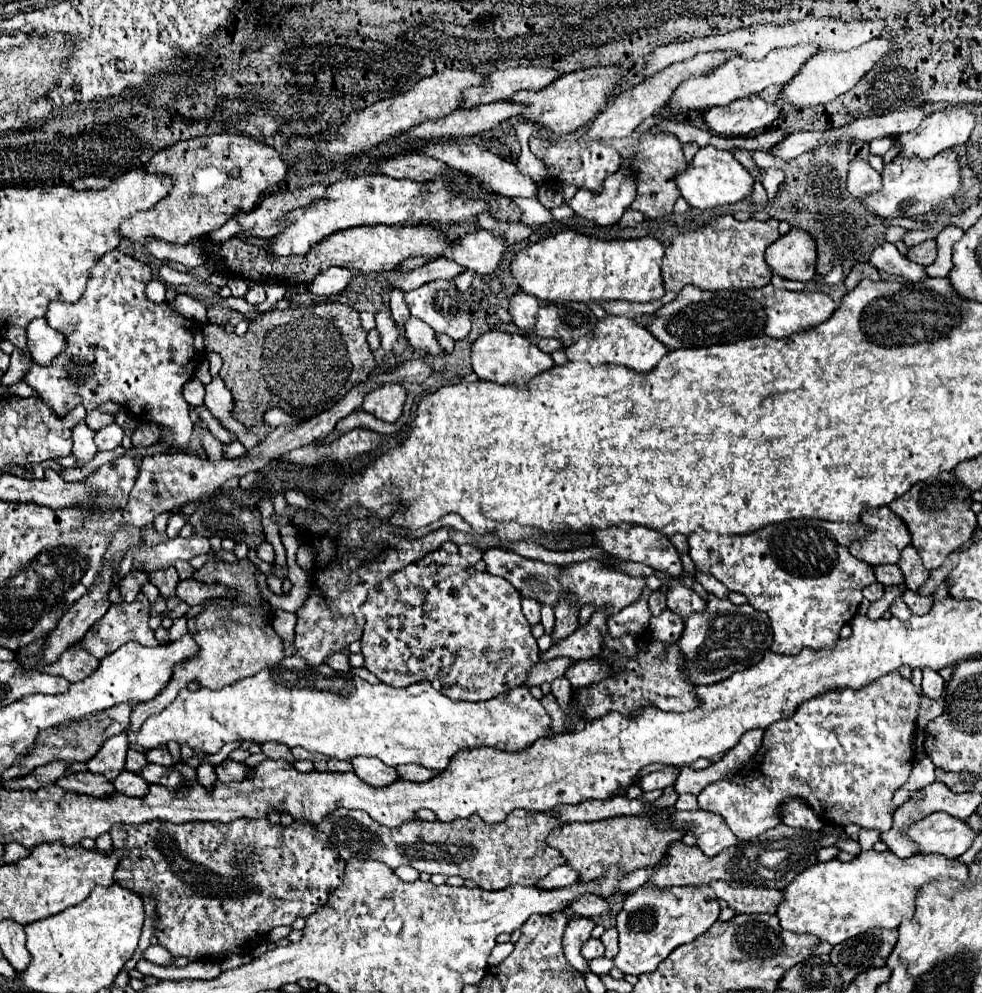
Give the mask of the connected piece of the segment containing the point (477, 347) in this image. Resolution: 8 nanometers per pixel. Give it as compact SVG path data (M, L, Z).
M489 330L481 334L481 338L473 344L473 372L481 380L491 380L497 384L529 384L533 376L541 374L543 370L549 370L555 366L553 358L537 348L533 340L521 334L503 334L497 330Z

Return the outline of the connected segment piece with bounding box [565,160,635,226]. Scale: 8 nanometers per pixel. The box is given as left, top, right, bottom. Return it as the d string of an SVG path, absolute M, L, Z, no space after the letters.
M625 160L621 170L605 180L603 192L593 194L589 190L577 190L577 194L565 204L577 216L593 220L601 226L617 224L635 198L635 180L629 170L629 162L631 160Z

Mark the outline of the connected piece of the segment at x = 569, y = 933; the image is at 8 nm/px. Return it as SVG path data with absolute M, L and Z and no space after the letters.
M573 916L569 920L569 926L563 936L563 950L569 964L573 964L581 974L589 972L589 962L581 956L581 944L591 936L591 930L595 928L595 922L591 918Z

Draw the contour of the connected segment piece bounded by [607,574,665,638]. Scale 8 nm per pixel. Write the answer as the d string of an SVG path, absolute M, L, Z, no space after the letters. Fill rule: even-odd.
M655 574L649 576L645 580L645 588L643 588L643 594L637 602L629 604L627 608L623 608L621 612L613 614L607 618L607 630L611 636L619 638L619 636L625 636L625 634L631 634L631 632L643 632L645 626L649 626L649 618L651 618L651 610L649 610L649 596L651 592L659 590L659 586L665 582L665 580L659 580Z

